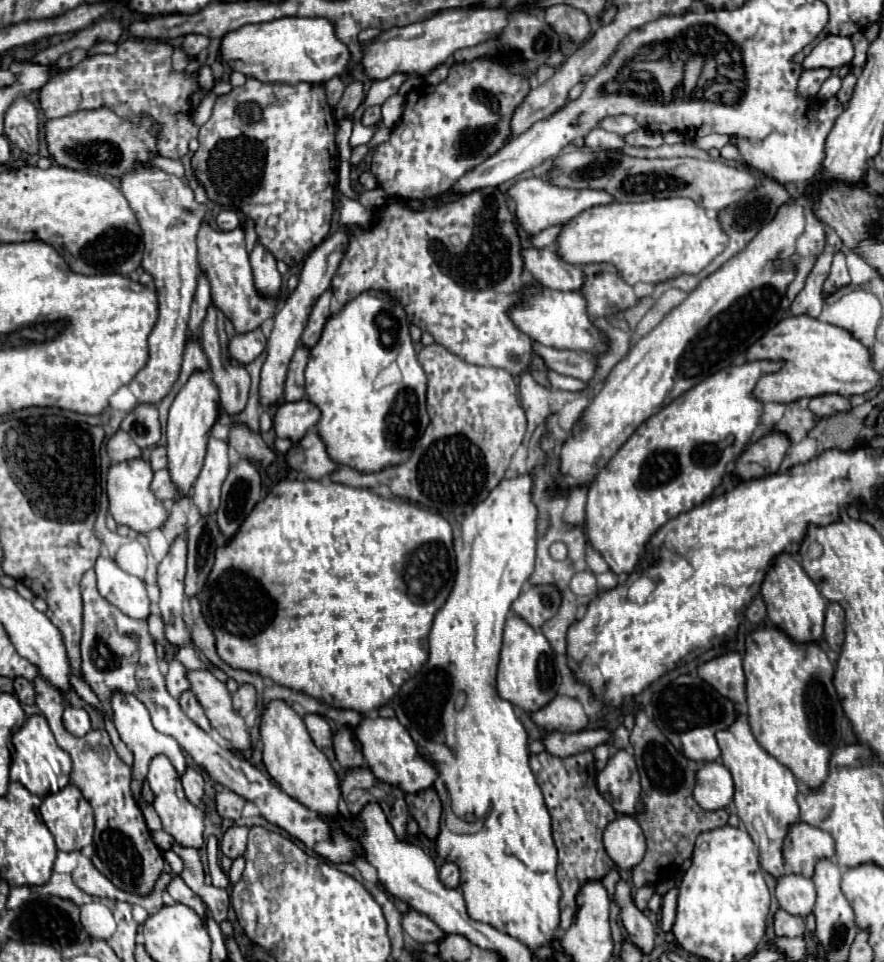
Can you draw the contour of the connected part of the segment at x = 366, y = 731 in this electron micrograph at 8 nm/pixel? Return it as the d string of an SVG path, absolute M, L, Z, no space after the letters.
M363 717L363 721L355 727L355 735L363 747L363 755L369 769L373 769L373 775L379 781L397 785L403 793L417 793L417 791L433 787L437 769L417 753L417 747L413 739L409 737L407 729L395 717L393 719Z

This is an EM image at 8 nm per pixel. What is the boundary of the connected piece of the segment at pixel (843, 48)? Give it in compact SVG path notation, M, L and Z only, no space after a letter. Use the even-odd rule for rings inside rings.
M827 35L823 41L815 45L815 49L803 59L803 69L839 69L843 65L849 65L853 59L853 43L849 37L837 37Z

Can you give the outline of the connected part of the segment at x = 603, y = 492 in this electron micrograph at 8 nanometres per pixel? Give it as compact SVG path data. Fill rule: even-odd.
M755 361L737 367L721 369L709 375L705 381L697 383L693 389L685 391L671 405L649 417L637 431L627 439L627 443L615 453L603 471L591 481L587 489L587 537L595 551L603 555L613 573L631 573L639 563L649 537L667 523L667 519L677 517L707 499L713 489L721 483L727 463L735 461L745 443L749 443L753 431L763 413L763 403L759 403L751 391L763 373L773 373L783 367L781 361Z

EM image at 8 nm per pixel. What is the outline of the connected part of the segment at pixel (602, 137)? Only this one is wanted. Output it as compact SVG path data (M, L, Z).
M601 127L589 131L589 135L585 135L585 145L593 151L599 149L621 149L623 147L623 139L617 133L609 133Z

